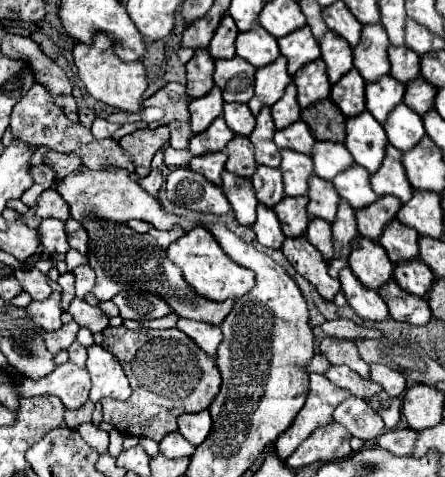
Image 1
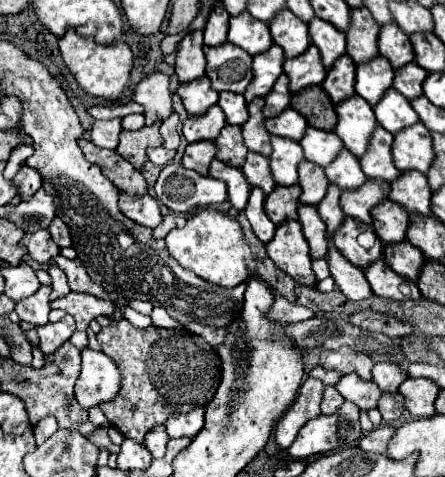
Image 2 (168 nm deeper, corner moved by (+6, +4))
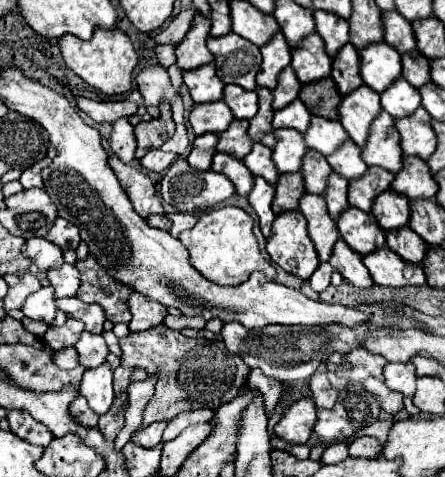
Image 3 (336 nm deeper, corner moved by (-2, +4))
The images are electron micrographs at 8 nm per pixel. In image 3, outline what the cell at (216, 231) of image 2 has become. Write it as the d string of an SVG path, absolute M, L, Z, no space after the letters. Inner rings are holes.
M222 206L212 212L206 212L198 218L196 226L182 232L178 240L188 248L192 266L208 280L216 284L240 284L254 270L266 274L268 280L274 278L276 270L270 262L260 254L256 236L252 234L252 218L236 206Z

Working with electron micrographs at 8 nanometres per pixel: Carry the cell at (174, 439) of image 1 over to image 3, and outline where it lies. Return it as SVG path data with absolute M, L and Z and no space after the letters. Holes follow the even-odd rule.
M154 422L150 424L146 430L140 430L136 434L136 438L132 438L134 444L140 444L144 448L152 448L152 446L158 446L162 442L162 432L166 428L166 422Z

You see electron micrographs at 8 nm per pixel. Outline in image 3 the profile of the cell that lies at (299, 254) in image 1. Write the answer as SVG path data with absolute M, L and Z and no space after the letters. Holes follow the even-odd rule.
M298 210L284 212L274 220L266 252L286 272L304 280L308 280L320 264L314 244L306 232L306 218Z

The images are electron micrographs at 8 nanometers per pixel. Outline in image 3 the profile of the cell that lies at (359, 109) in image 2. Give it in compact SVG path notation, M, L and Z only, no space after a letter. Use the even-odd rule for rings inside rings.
M366 84L342 98L340 124L360 148L366 146L370 126L374 118L380 114L380 110L382 110L380 96L372 92L372 88L368 88Z

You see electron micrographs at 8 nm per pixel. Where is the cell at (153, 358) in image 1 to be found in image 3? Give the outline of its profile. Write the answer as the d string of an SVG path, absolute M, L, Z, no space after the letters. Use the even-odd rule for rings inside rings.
M158 324L150 330L144 332L130 332L126 338L120 338L120 350L122 350L122 364L114 370L114 394L124 394L130 386L130 376L134 370L146 370L148 376L156 376L156 392L152 396L152 400L148 402L148 406L144 408L144 416L142 416L142 424L138 426L136 432L144 430L146 426L150 426L152 422L170 422L172 418L176 418L180 412L188 412L188 410L198 410L198 408L210 408L216 410L220 404L230 402L244 386L246 376L250 372L250 368L242 362L240 356L230 354L224 346L222 340L206 340L206 338L186 338L182 336L178 330L172 330L164 324Z

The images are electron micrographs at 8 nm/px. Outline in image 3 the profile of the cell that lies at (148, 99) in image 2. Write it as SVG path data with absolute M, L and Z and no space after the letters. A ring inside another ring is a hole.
M150 66L150 68L144 68L138 76L136 76L136 82L138 82L138 90L146 102L146 110L152 118L158 118L160 116L160 104L162 102L168 102L168 104L174 104L178 92L174 90L172 82L170 82L170 76L166 72L164 66Z

